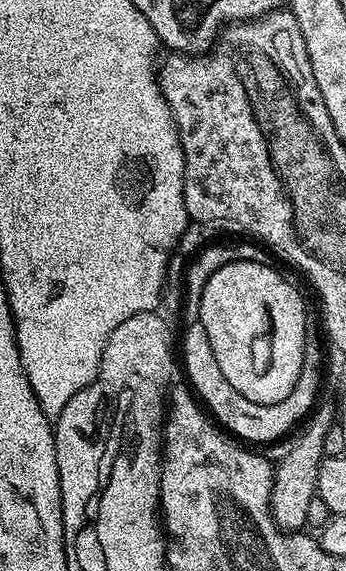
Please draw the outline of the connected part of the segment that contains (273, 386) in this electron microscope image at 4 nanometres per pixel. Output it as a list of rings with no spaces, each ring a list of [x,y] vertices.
[[[230,261],[228,265],[209,275],[205,291],[201,291],[201,299],[197,303],[199,321],[203,324],[204,335],[207,336],[206,348],[211,349],[213,356],[217,358],[221,375],[229,379],[229,387],[233,387],[233,391],[262,405],[281,403],[281,399],[285,399],[285,395],[293,391],[293,383],[297,383],[297,375],[301,375],[305,335],[309,331],[307,305],[303,302],[302,295],[273,265],[262,265],[256,261]]]

